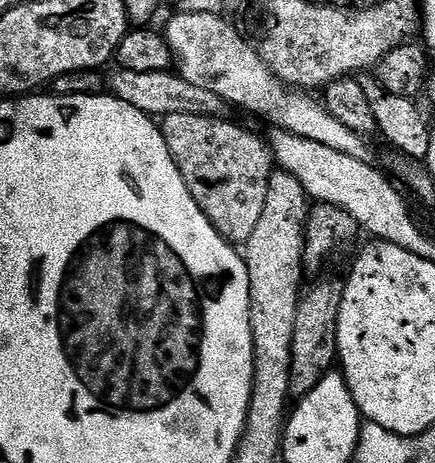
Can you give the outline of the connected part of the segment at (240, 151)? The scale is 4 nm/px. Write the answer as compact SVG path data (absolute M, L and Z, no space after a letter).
M170 114L163 117L166 146L202 214L215 226L223 240L243 246L254 234L262 206L266 206L268 179L274 171L269 145L252 132L220 116Z

